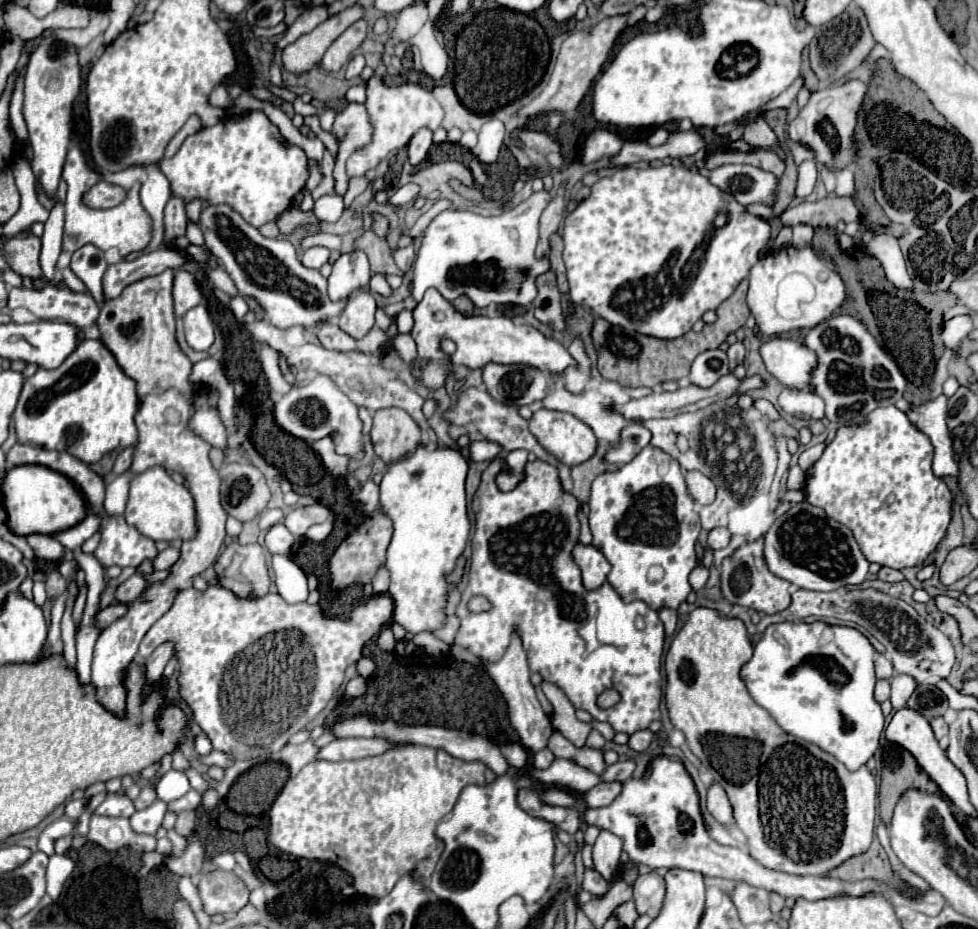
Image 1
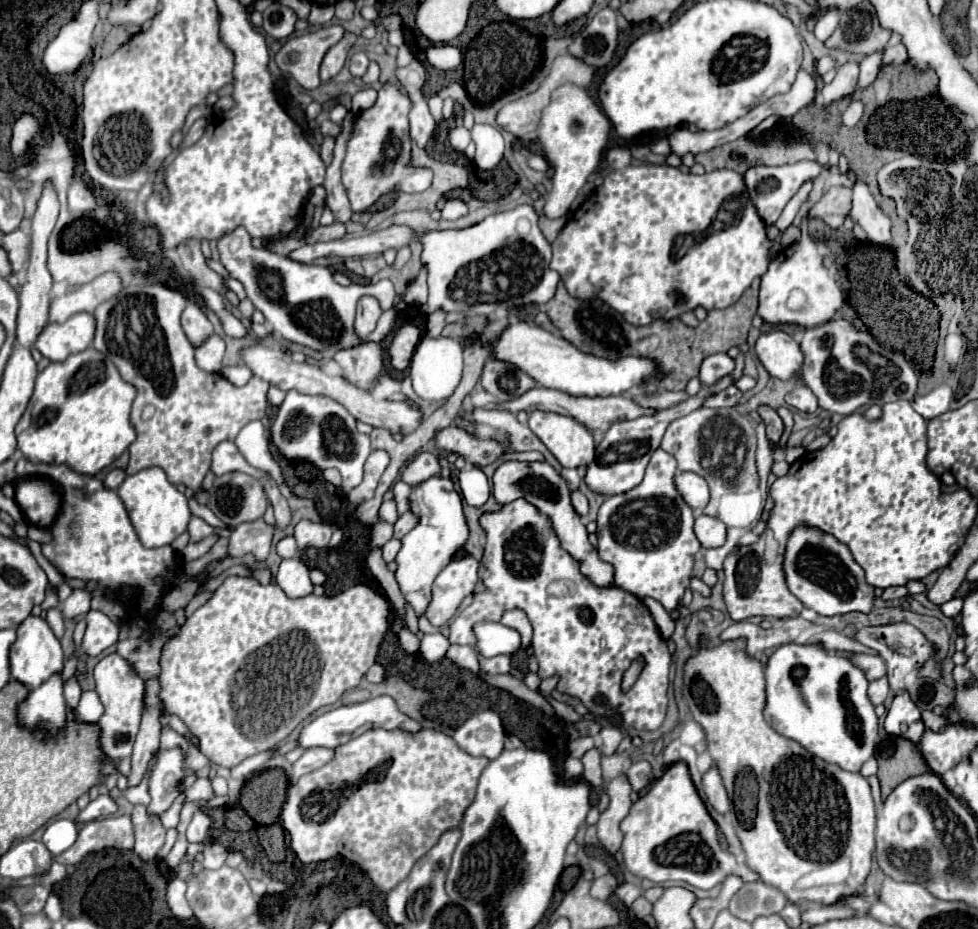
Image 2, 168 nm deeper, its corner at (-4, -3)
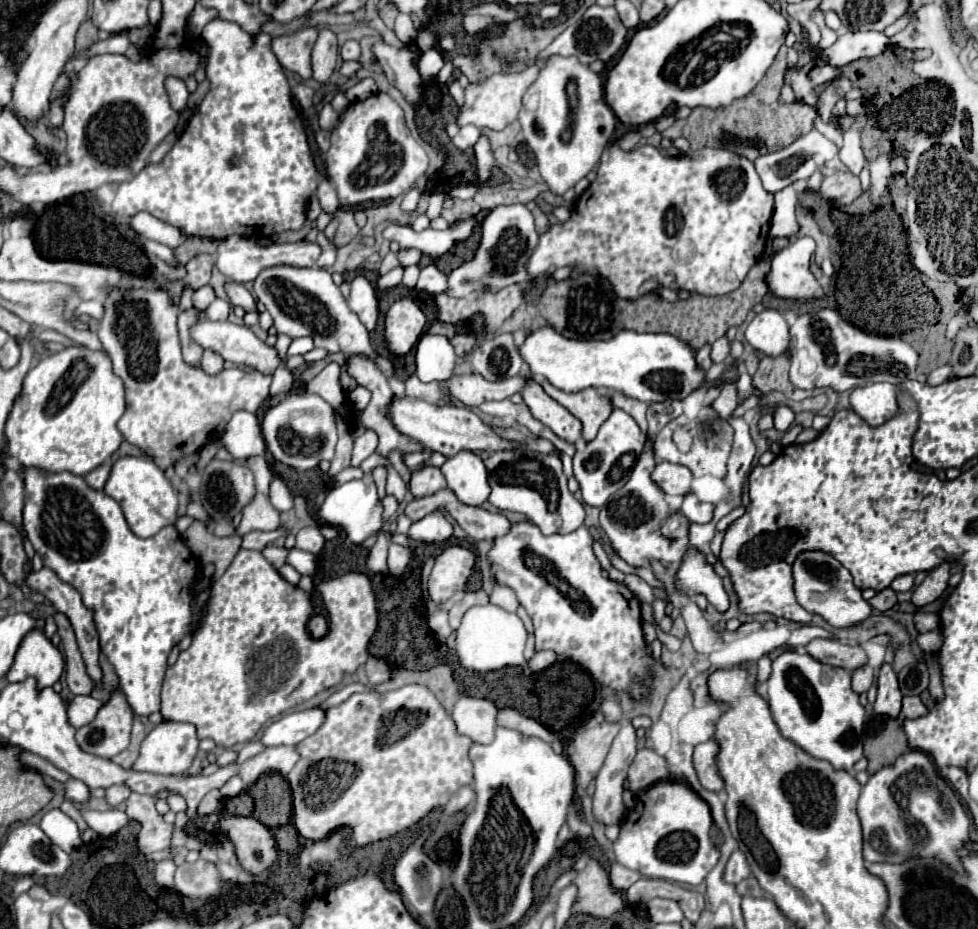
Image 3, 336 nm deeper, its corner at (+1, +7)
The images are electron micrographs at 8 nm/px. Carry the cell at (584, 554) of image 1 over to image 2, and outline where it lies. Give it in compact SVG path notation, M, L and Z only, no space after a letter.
M503 462L495 474L493 474L493 496L499 506L505 506L507 502L513 502L515 498L525 498L531 502L541 514L545 514L551 520L551 526L561 542L561 546L575 556L581 562L581 572L597 586L611 586L613 584L613 566L607 562L601 562L593 546L587 538L587 528L583 524L583 518L575 512L571 498L569 498L569 486L565 478L547 462Z

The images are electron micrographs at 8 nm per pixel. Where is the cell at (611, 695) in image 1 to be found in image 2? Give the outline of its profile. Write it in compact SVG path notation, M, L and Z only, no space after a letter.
M637 658L637 660L627 668L627 672L625 672L625 676L623 676L623 690L627 690L627 688L629 688L629 686L639 678L643 666L645 666L643 658Z

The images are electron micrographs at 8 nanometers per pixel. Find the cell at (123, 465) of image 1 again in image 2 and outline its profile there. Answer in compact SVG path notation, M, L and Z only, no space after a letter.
M115 468L115 470L111 470L111 472L105 476L103 486L105 486L105 488L115 490L115 488L119 488L119 486L121 486L121 482L123 482L123 480L125 480L125 472L123 472L123 470L119 470L119 468Z

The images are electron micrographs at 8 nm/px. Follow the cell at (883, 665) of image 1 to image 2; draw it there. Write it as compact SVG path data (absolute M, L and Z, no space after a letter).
M849 654L849 658L851 658L851 662L855 662L855 666L859 666L863 670L863 674L869 680L883 678L887 672L885 662L877 654Z

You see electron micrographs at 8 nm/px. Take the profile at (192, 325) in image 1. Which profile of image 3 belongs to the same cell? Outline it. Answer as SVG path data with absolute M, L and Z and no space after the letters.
M204 350L200 366L204 368L204 372L218 374L218 372L222 370L222 366L224 366L224 360L222 360L222 356L218 356L214 350Z

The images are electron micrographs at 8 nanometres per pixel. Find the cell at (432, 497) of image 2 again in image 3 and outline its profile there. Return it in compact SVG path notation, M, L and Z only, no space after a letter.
M434 510L418 522L412 522L408 538L412 542L444 542L452 536L452 524L442 510Z

